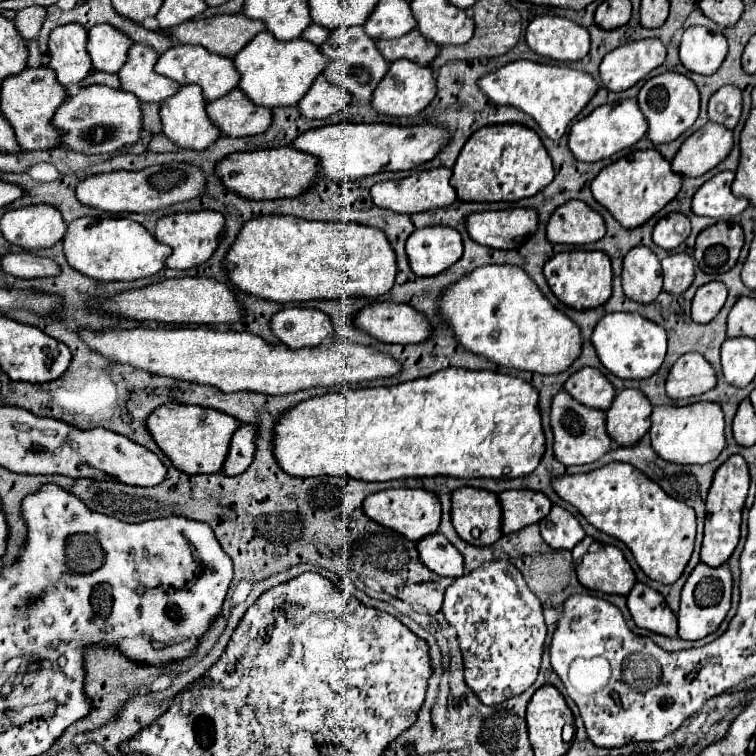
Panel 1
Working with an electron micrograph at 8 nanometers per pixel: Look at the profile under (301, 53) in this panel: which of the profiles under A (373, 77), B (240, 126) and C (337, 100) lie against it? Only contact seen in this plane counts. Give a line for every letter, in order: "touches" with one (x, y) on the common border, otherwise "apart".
A: touches (327, 56)
B: touches (252, 100)
C: touches (308, 90)

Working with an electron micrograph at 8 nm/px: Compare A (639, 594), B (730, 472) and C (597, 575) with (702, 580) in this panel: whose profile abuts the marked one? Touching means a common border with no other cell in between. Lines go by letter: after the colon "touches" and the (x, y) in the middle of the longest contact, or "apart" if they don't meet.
A: touches (677, 625)
B: touches (713, 566)
C: apart

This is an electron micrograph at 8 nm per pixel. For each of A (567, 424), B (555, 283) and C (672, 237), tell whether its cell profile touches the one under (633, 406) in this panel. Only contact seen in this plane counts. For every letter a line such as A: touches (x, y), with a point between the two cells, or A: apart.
A: touches (607, 429)
B: apart
C: apart

